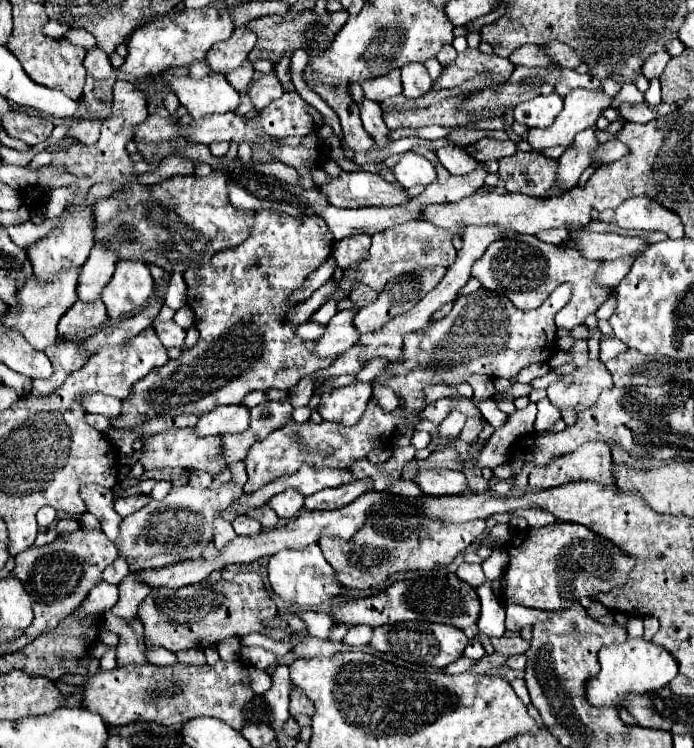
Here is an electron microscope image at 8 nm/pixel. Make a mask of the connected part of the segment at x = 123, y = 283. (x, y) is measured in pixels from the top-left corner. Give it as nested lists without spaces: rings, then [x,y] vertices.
[[[118,261],[112,281],[102,293],[108,317],[114,321],[144,305],[154,291],[148,265],[140,261]]]

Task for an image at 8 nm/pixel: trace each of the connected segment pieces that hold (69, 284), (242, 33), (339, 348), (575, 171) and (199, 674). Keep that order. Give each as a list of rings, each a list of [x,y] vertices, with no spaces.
[[[70,269],[70,271],[62,271],[54,283],[38,283],[36,279],[26,281],[24,287],[18,291],[18,299],[22,303],[20,309],[10,309],[4,315],[4,327],[6,329],[16,329],[18,333],[24,335],[24,339],[39,351],[44,351],[50,347],[52,343],[56,343],[58,339],[58,331],[56,325],[60,321],[60,317],[72,307],[72,303],[76,303],[76,285],[78,285],[78,273],[80,269]]]
[[[236,27],[230,39],[216,43],[206,53],[204,61],[212,69],[208,75],[214,75],[214,73],[224,75],[224,73],[240,67],[254,45],[256,45],[256,35],[248,27]]]
[[[356,305],[356,309],[352,309],[352,311],[338,311],[330,319],[330,323],[326,325],[326,331],[318,339],[318,345],[312,351],[312,355],[316,355],[316,357],[336,357],[336,353],[344,353],[352,345],[356,345],[358,339],[360,339],[360,333],[354,327],[352,319],[354,319],[358,309],[360,307]]]
[[[594,127],[592,129],[584,129],[576,135],[574,139],[574,145],[568,147],[562,157],[558,159],[558,179],[560,179],[560,185],[556,189],[550,189],[546,197],[552,197],[552,195],[562,195],[564,191],[562,189],[572,189],[578,185],[578,179],[580,175],[584,173],[586,167],[590,167],[592,163],[592,151],[598,147],[598,139],[594,135]]]
[[[242,661],[216,665],[180,665],[156,667],[152,663],[126,665],[112,671],[98,671],[88,677],[84,685],[84,707],[98,713],[108,725],[128,725],[134,721],[154,721],[160,725],[186,723],[194,717],[218,717],[236,731],[246,721],[242,715],[244,705],[252,699],[250,679]]]

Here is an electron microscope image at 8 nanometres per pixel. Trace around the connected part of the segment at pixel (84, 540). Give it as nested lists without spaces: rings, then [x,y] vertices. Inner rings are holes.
[[[80,527],[74,533],[58,535],[52,543],[44,547],[28,547],[14,557],[14,577],[24,585],[24,591],[32,597],[34,621],[26,629],[26,637],[32,641],[38,635],[56,629],[56,625],[72,615],[72,611],[84,601],[94,585],[100,583],[102,571],[114,563],[118,551],[114,543],[98,531]]]

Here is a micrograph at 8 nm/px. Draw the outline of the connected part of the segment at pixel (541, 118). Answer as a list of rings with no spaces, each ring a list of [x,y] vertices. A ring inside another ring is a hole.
[[[550,93],[550,97],[536,97],[516,105],[514,121],[524,123],[528,127],[548,127],[562,111],[562,97],[558,93]]]

